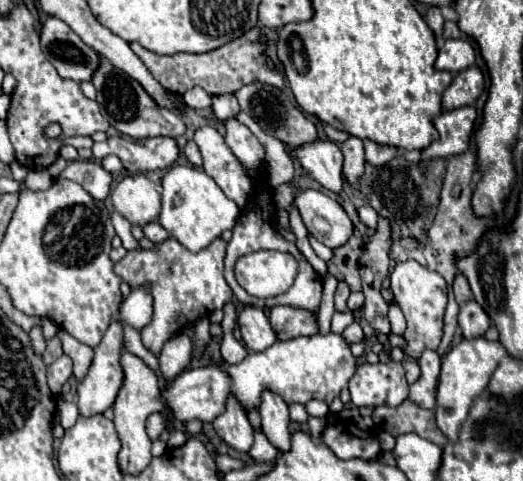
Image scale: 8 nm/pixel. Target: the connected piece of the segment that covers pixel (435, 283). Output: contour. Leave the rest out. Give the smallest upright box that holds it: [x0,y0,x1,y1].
[390,260,448,360]

